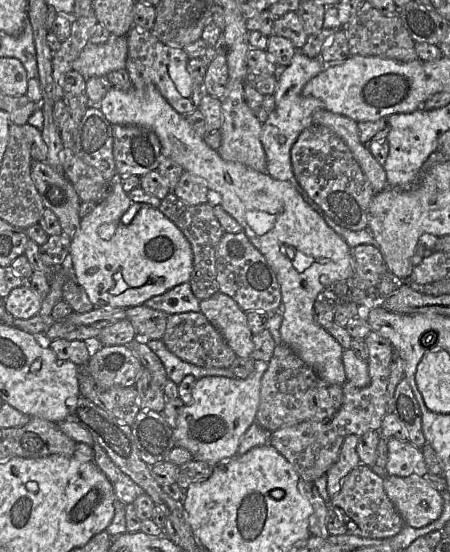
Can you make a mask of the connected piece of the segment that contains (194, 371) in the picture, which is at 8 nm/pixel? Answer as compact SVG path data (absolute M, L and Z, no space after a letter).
M149 340L147 345L161 360L166 370L167 378L176 385L187 375L192 375L196 379L206 376L241 379L235 373L229 371L228 368L206 368L187 363L170 352L162 340Z

